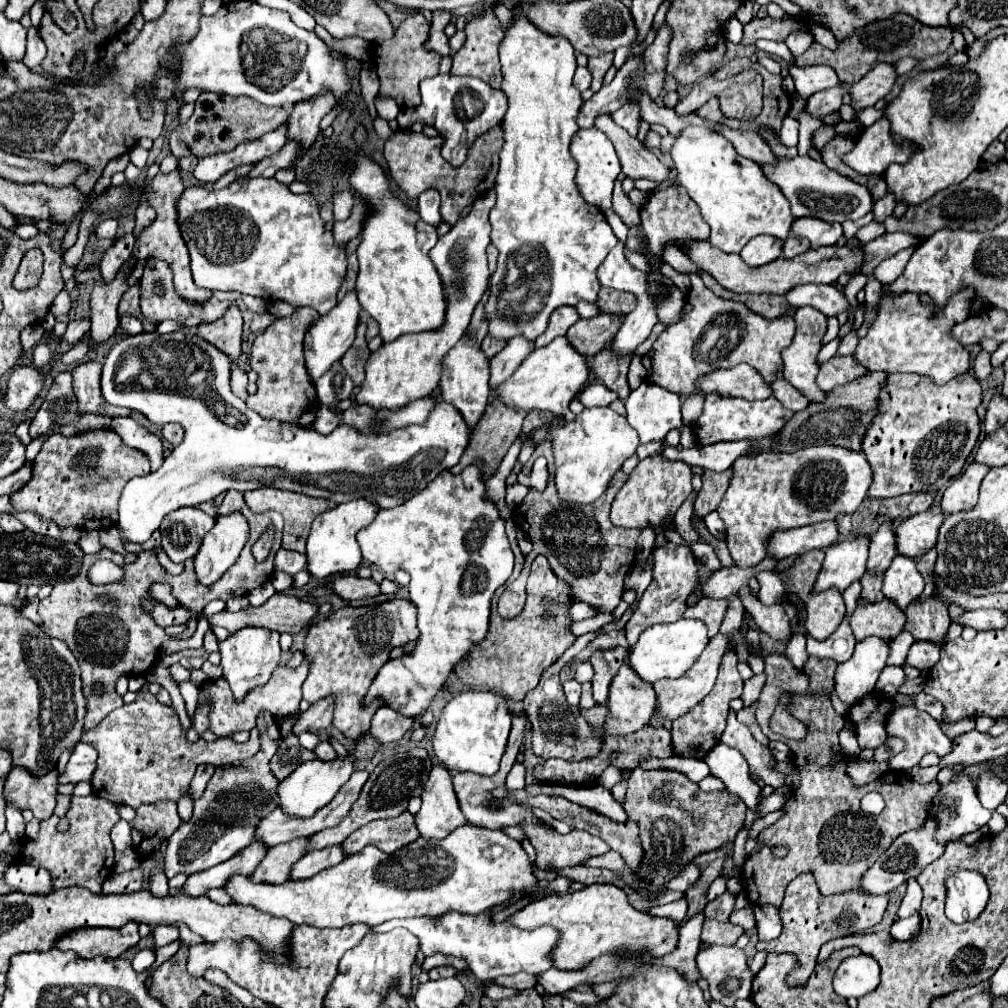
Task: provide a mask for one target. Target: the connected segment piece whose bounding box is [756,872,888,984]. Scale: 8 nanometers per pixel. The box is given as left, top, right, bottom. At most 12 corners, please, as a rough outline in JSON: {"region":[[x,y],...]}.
{"region":[[808,872],[788,884],[782,934],[758,950],[792,952],[804,984],[824,942],[870,930],[888,896],[822,896]]}

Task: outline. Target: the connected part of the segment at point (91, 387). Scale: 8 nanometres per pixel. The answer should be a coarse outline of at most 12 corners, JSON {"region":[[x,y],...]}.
{"region":[[100,362],[72,370],[78,414],[128,416],[102,400]]}

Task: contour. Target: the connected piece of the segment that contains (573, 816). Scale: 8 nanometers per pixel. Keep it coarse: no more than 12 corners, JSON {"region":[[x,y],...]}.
{"region":[[510,794],[570,828],[602,838],[638,868],[643,851],[634,822],[614,822],[560,796]]}

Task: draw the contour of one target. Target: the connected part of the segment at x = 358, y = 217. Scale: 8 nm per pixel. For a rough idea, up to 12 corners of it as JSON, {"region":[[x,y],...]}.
{"region":[[358,200],[348,220],[334,222],[334,242],[358,236],[366,206]]}

